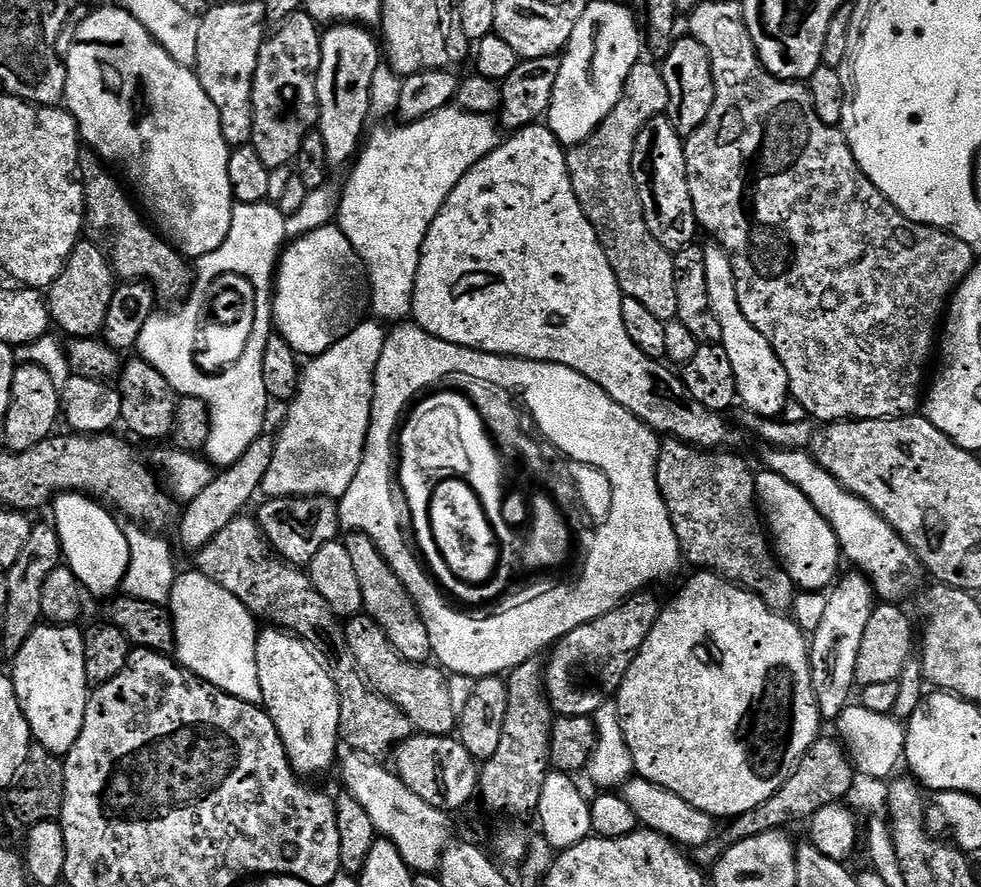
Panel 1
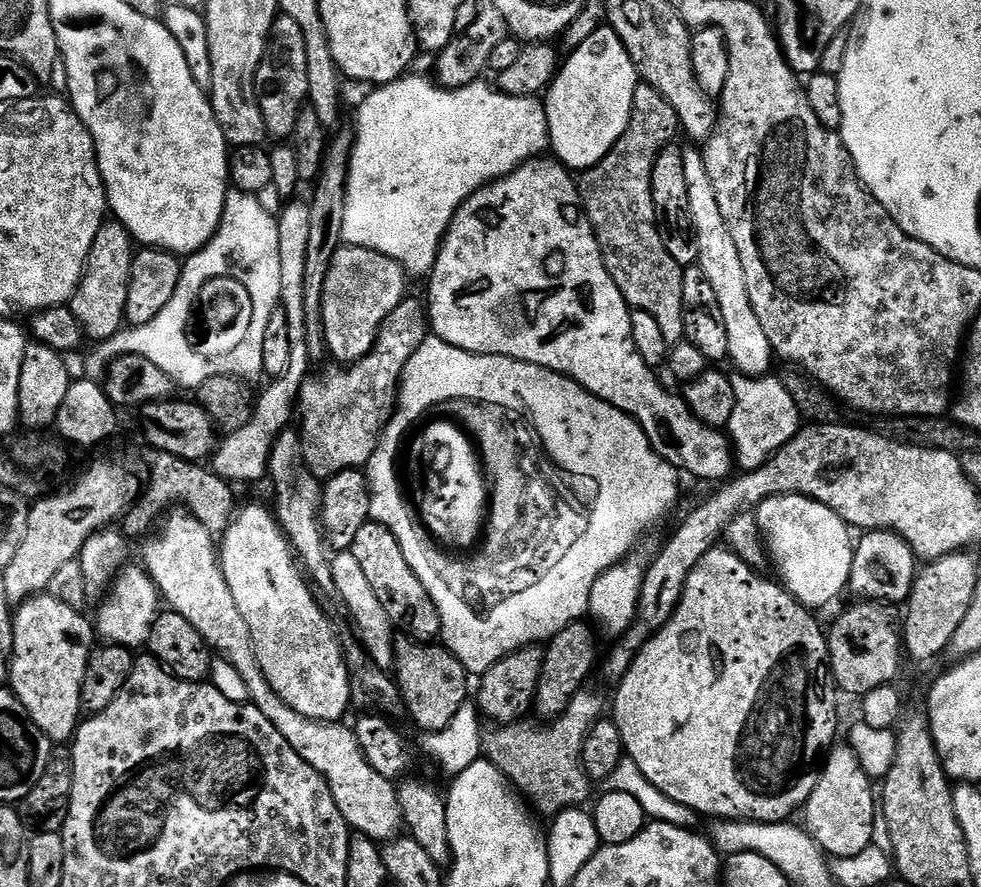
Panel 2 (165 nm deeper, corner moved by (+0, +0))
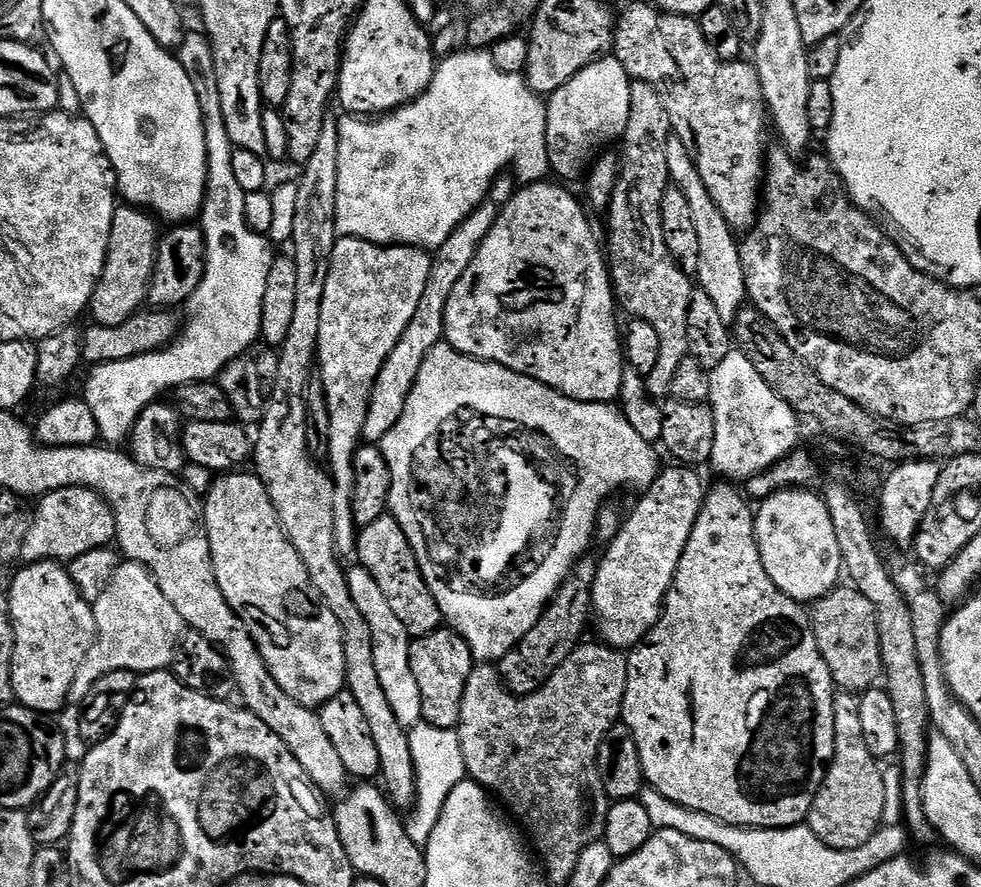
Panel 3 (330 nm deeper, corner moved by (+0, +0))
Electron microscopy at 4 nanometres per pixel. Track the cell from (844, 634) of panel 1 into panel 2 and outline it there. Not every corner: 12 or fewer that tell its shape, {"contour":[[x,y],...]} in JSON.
{"contour":[[891,530],[854,544],[848,588],[868,602],[907,601],[918,573]]}

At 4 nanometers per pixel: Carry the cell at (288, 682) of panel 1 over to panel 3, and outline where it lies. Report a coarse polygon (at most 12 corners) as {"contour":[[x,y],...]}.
{"contour":[[259,476],[203,497],[214,574],[274,682],[345,691],[344,631]]}

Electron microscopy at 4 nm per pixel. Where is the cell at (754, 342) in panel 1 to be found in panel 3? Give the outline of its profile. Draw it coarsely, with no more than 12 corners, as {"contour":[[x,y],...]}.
{"contour":[[675,134],[666,162],[698,229],[699,291],[718,314],[748,300],[737,233]]}

